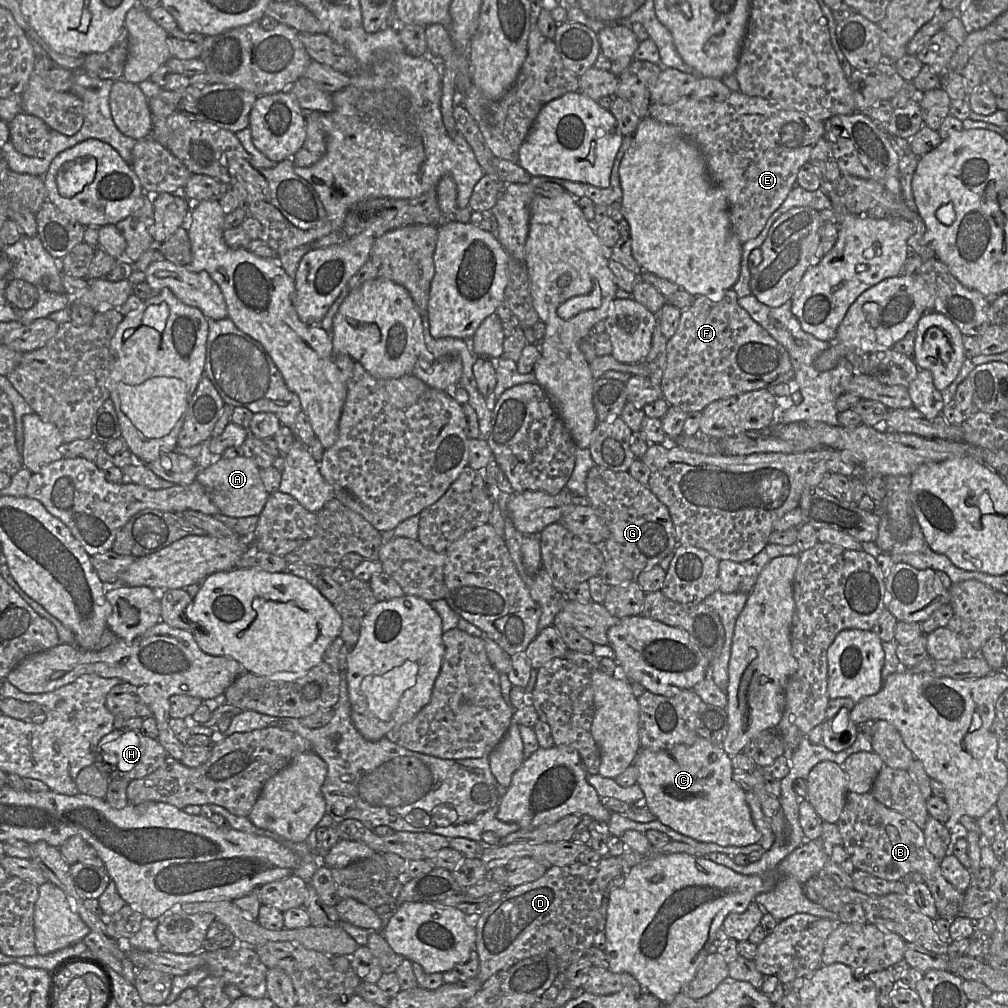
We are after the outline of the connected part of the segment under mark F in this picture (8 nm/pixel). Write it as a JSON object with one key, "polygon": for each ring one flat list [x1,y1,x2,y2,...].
{"polygon":[[734,289,723,292,718,300,708,296,696,297,694,304,682,310,676,333,667,341,666,367,661,380,665,400,684,412,703,411,716,400,729,398,759,389,772,389,794,379,788,351,739,305]]}

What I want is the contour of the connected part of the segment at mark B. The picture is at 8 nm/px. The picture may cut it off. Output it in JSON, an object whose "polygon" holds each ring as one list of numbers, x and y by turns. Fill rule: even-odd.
{"polygon":[[849,792,836,824,855,869,889,881,901,880,911,872,920,873,934,898,939,917,952,921,961,916,964,893,945,879,939,864,940,860,926,847,923,829,912,820,883,805,871,792,863,794]]}

